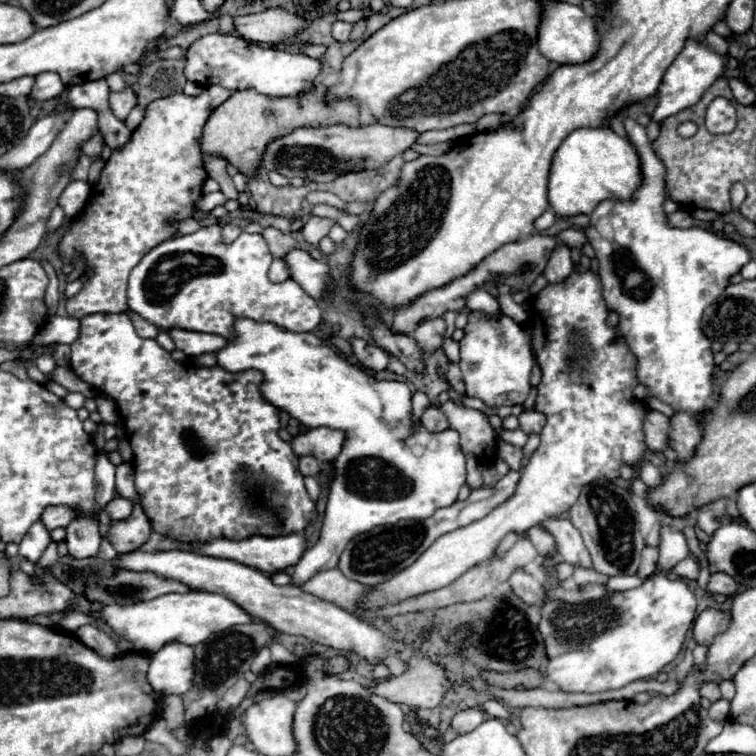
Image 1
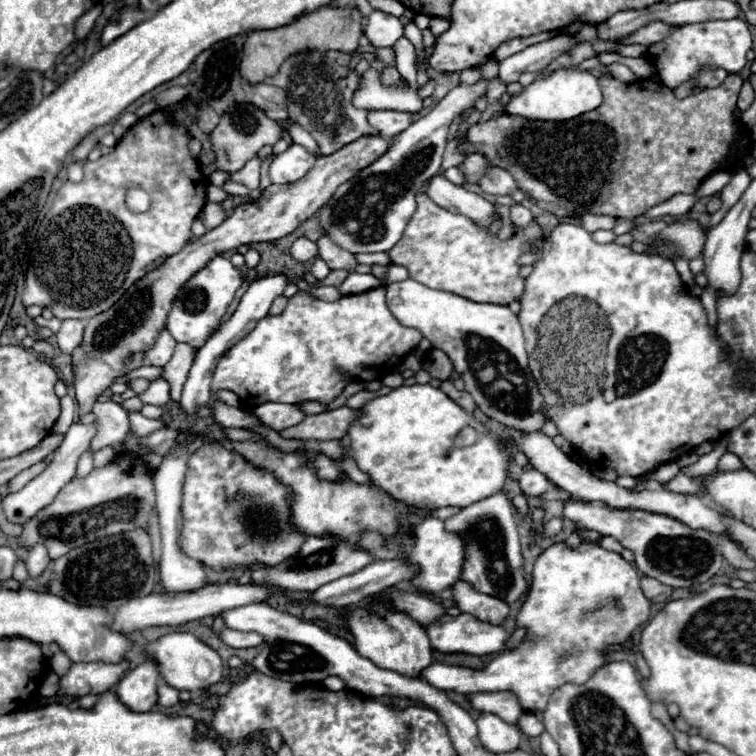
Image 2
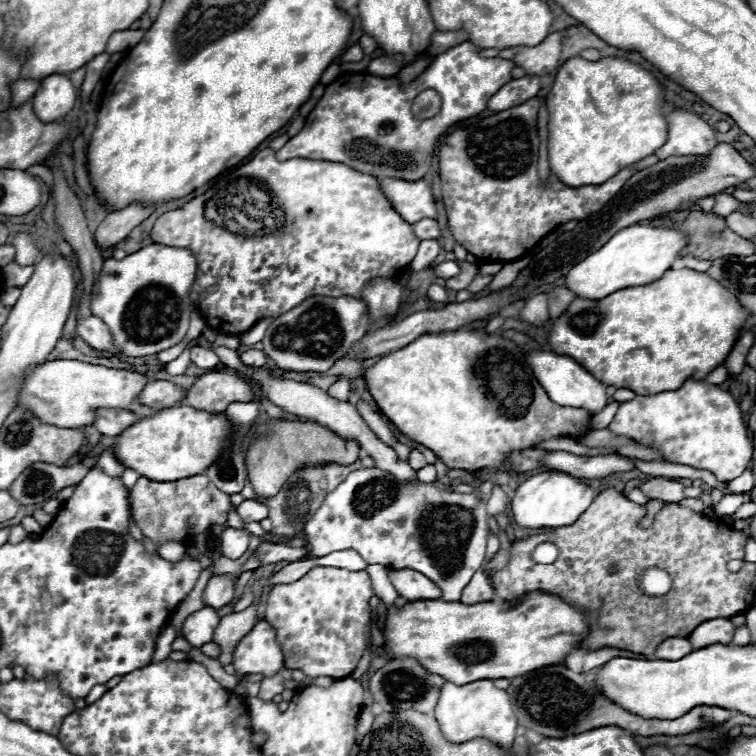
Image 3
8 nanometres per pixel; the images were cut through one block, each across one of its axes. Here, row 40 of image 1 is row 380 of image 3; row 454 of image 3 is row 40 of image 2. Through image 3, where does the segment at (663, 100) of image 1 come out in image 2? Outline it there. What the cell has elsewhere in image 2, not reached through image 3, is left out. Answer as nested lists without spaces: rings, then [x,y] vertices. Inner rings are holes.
[[[740,18],[734,20],[708,20],[700,24],[686,24],[676,28],[670,38],[652,44],[648,48],[650,62],[656,66],[658,76],[670,88],[680,86],[688,78],[694,76],[702,66],[708,68],[724,68],[726,72],[740,72],[746,66],[746,52],[752,48],[752,36],[748,24]]]

